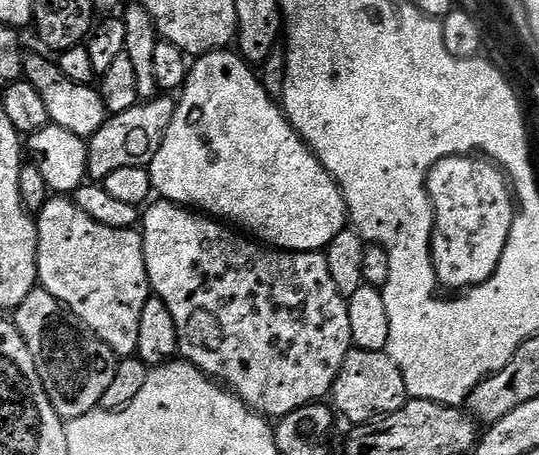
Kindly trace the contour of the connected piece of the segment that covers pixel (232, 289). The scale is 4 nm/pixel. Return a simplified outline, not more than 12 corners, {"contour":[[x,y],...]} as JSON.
{"contour":[[168,201],[139,230],[186,363],[259,415],[353,347],[320,251]]}

